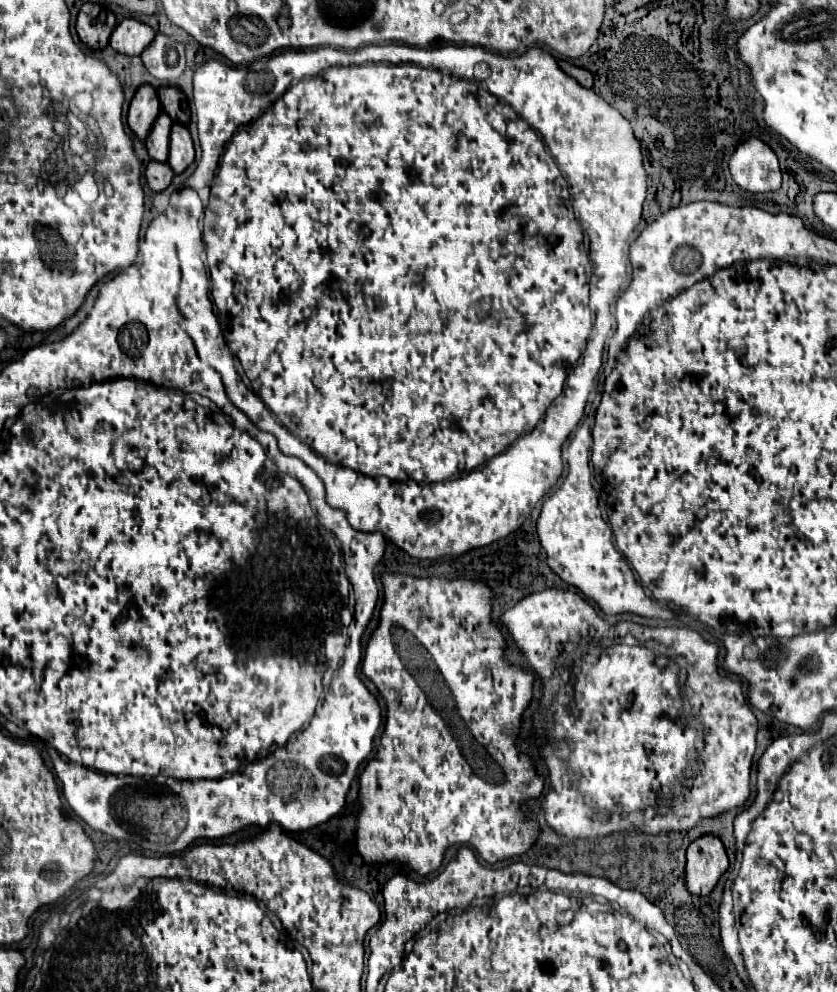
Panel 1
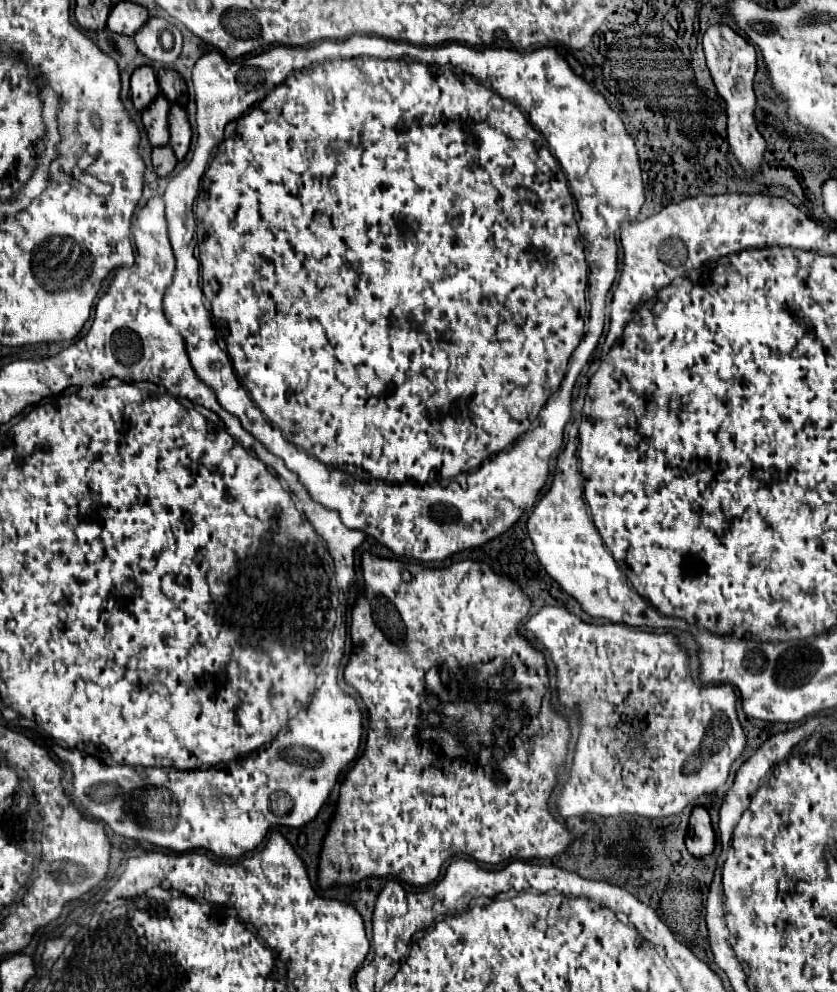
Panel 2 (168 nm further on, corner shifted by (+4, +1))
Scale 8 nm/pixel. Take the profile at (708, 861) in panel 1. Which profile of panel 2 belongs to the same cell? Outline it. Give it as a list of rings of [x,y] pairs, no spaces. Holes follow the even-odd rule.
[[[695,807],[691,813],[685,845],[687,851],[697,859],[711,855],[715,849],[715,831],[711,827],[709,813],[703,807]]]

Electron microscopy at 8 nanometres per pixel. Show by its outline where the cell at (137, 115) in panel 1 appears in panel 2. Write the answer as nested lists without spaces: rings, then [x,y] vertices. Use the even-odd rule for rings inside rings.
[[[139,67],[131,75],[131,101],[133,101],[135,111],[137,113],[145,111],[157,93],[161,93],[161,91],[157,85],[155,71],[151,67]]]

